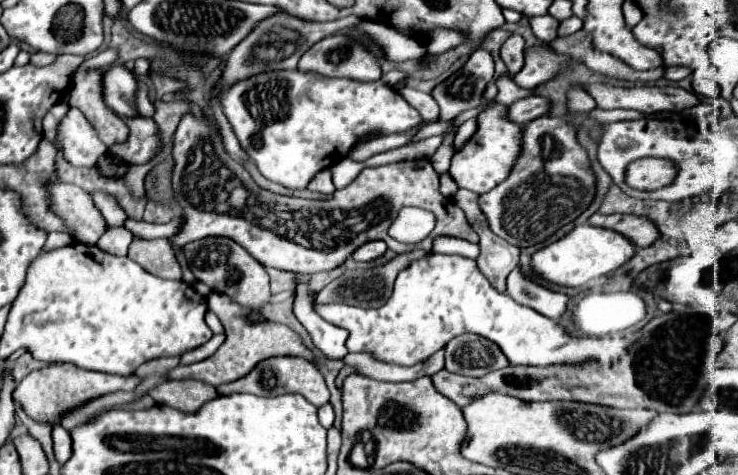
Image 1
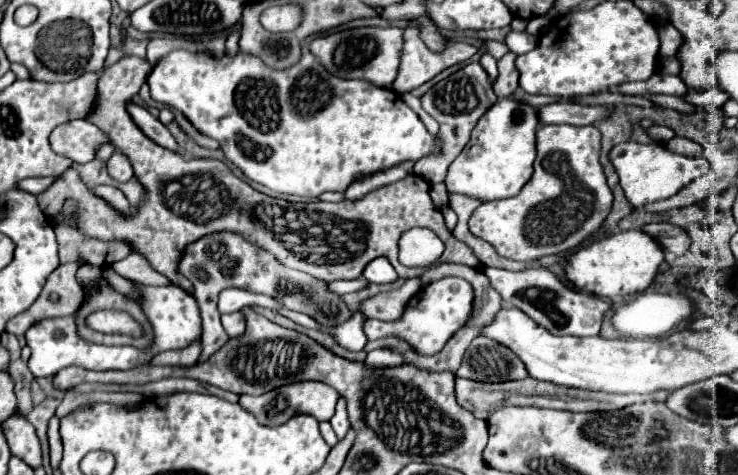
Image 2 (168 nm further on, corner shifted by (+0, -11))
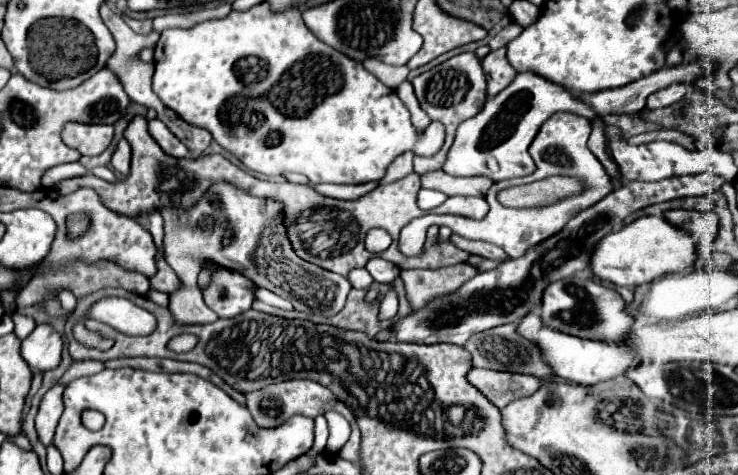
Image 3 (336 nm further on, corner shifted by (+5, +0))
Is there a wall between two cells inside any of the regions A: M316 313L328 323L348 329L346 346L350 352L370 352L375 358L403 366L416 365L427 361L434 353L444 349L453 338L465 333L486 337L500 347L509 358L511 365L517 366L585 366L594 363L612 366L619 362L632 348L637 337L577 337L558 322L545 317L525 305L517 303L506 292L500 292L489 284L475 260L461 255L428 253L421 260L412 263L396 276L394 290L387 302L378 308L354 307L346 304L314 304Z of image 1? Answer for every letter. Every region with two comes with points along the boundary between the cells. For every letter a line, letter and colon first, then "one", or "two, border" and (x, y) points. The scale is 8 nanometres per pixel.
A: one

